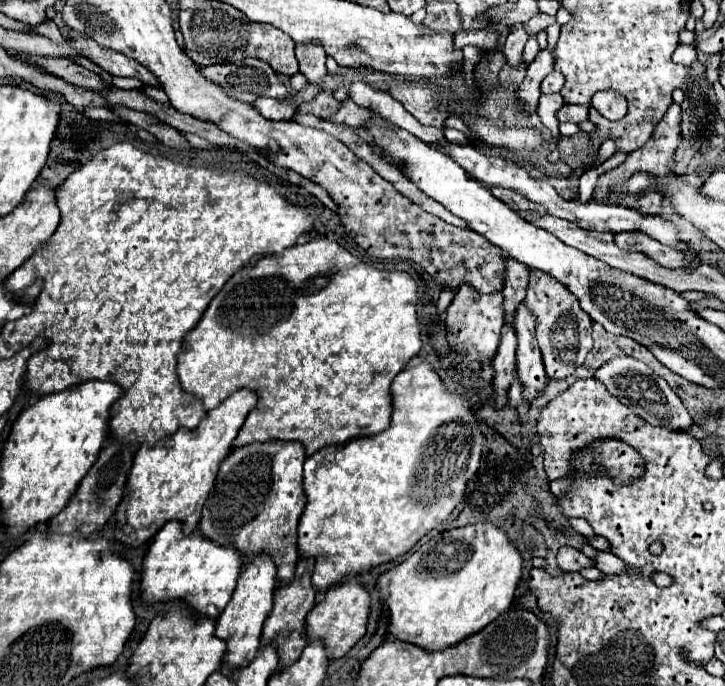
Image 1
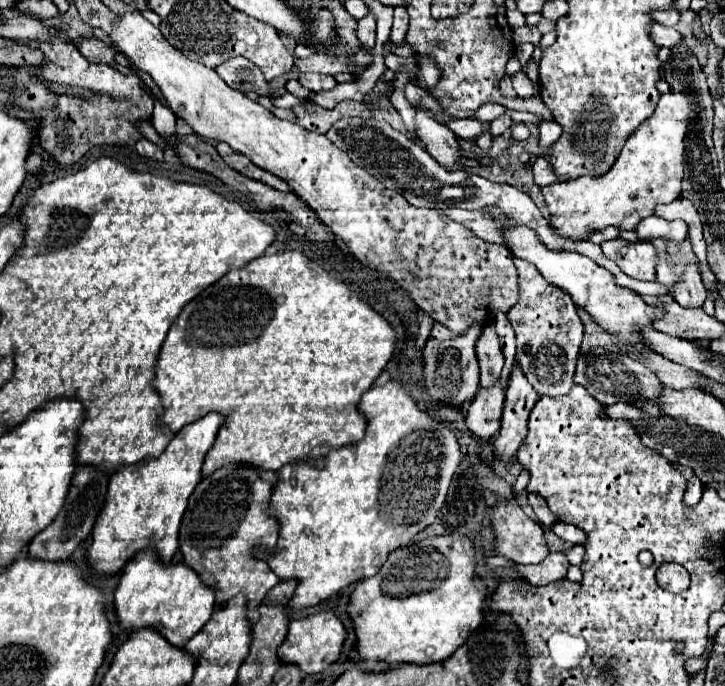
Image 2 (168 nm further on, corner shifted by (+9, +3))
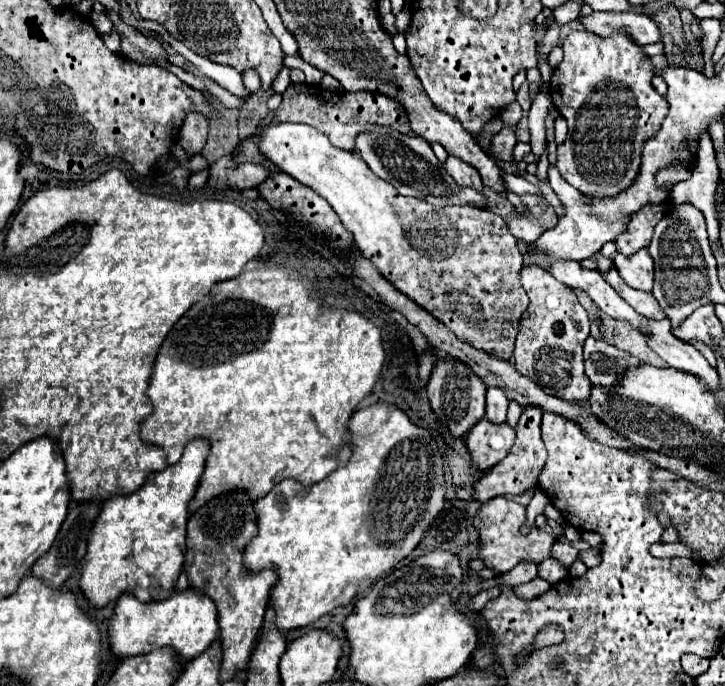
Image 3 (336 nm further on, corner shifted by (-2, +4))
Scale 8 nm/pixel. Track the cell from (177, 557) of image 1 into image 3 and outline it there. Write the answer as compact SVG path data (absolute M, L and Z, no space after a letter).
M194 589L174 591L166 601L160 603L140 603L134 595L122 595L114 607L114 615L108 623L108 639L114 657L126 659L134 655L144 655L154 649L172 647L178 663L186 665L192 657L198 657L216 641L218 637L218 617L216 607L208 597L200 597Z

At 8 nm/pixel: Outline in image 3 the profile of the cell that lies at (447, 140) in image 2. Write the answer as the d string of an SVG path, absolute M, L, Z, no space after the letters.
M448 157L448 161L444 163L444 169L454 177L454 181L460 185L460 187L472 187L476 189L478 193L484 193L484 185L482 185L482 179L478 175L478 171L472 167L472 165L466 165L464 161L456 159L456 157Z

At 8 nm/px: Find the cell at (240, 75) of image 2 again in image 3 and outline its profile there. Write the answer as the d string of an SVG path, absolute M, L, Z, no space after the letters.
M244 71L242 81L244 81L244 85L246 85L246 89L250 93L256 93L260 89L260 79L258 79L258 75L254 71Z

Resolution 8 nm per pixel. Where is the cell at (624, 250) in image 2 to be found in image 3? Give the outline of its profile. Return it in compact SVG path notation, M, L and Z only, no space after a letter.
M640 249L638 253L624 257L616 255L614 265L620 273L620 277L638 291L650 291L652 289L652 279L654 279L654 261L646 249Z

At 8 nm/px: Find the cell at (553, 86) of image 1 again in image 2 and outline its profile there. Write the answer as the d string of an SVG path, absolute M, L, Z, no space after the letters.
M525 72L513 74L511 80L513 80L513 88L515 88L517 96L521 96L521 98L529 98L529 96L533 96L539 90L539 86L535 82L531 82Z

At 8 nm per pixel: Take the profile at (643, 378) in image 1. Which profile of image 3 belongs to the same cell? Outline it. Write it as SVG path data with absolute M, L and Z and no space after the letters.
M588 337L584 341L584 363L590 383L610 389L616 385L616 377L622 375L624 369L640 365L642 361L638 357L632 357L630 353L616 349L614 345Z

